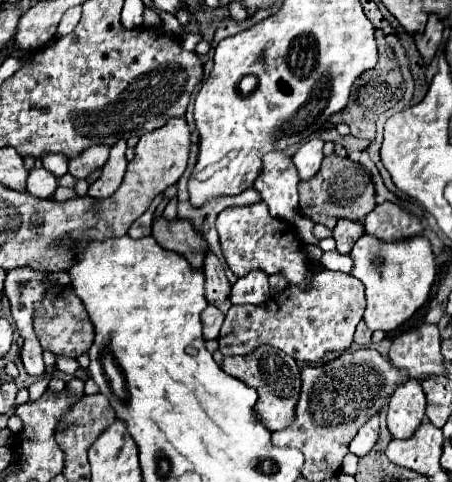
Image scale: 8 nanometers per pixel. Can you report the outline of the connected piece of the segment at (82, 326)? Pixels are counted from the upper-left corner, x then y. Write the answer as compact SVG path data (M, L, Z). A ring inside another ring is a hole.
M57 285L55 289L49 289L49 293L45 293L45 297L35 305L33 327L35 327L35 335L41 341L41 347L45 351L55 353L57 357L61 357L61 355L79 357L79 355L87 353L89 347L93 345L95 331L93 331L91 319L85 311L81 299L77 299L77 295L73 293L71 285Z

